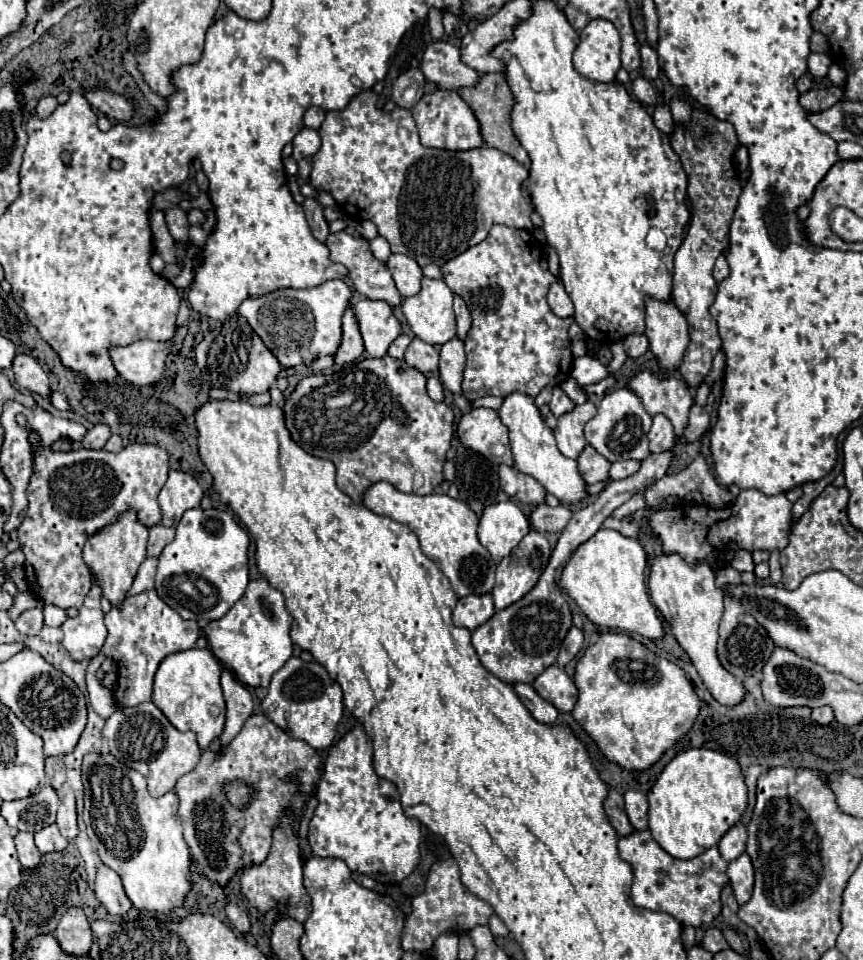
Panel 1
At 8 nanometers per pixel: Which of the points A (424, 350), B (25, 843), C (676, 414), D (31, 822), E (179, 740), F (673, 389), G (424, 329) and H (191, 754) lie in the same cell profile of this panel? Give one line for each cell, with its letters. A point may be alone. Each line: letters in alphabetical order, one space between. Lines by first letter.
A
B
C F
D
E H
G

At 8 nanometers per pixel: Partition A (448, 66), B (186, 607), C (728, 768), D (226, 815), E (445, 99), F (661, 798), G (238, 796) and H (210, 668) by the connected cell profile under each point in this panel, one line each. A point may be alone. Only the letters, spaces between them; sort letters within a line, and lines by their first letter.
A
B
C F
D
E
G
H

